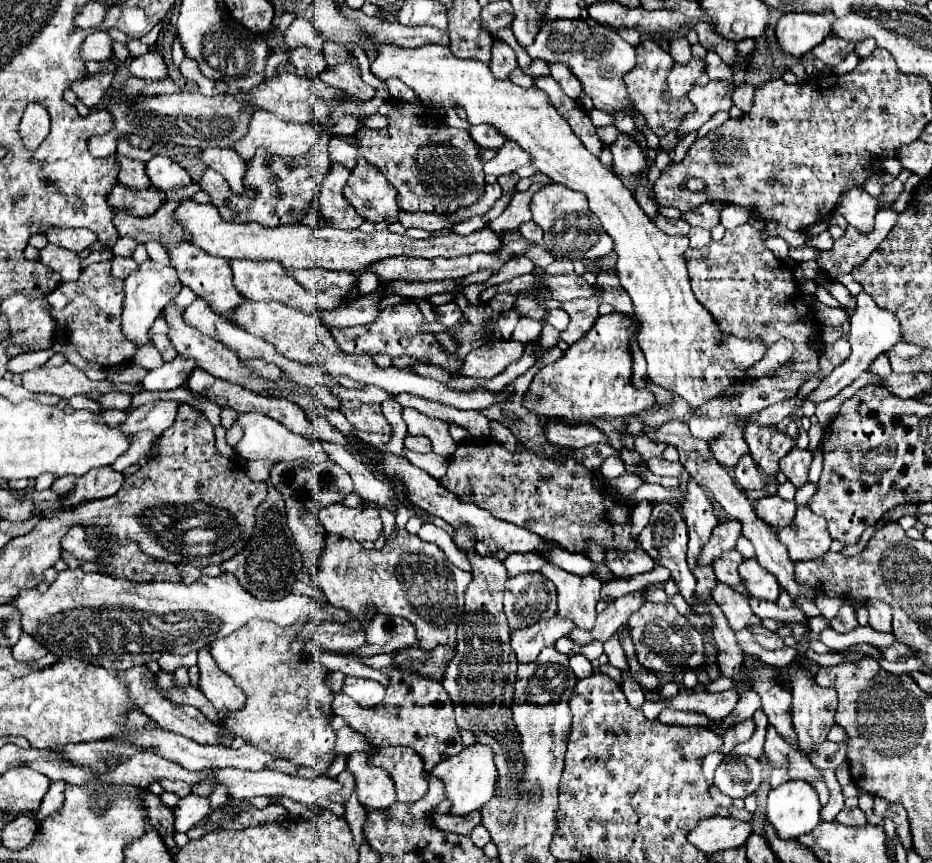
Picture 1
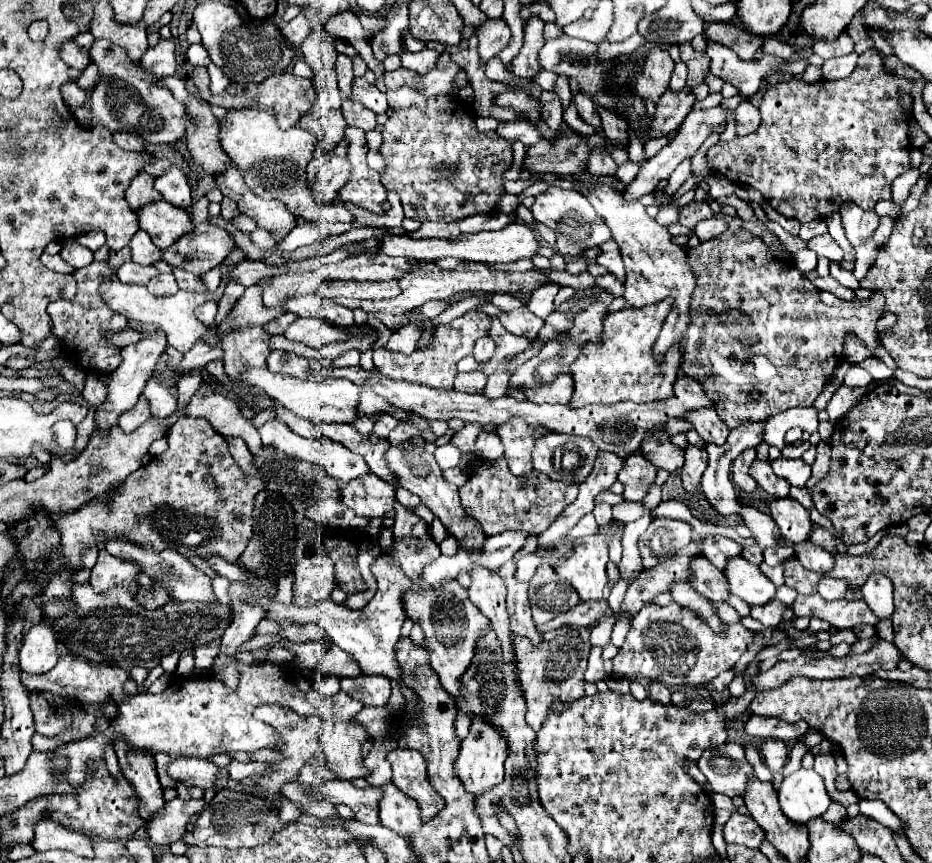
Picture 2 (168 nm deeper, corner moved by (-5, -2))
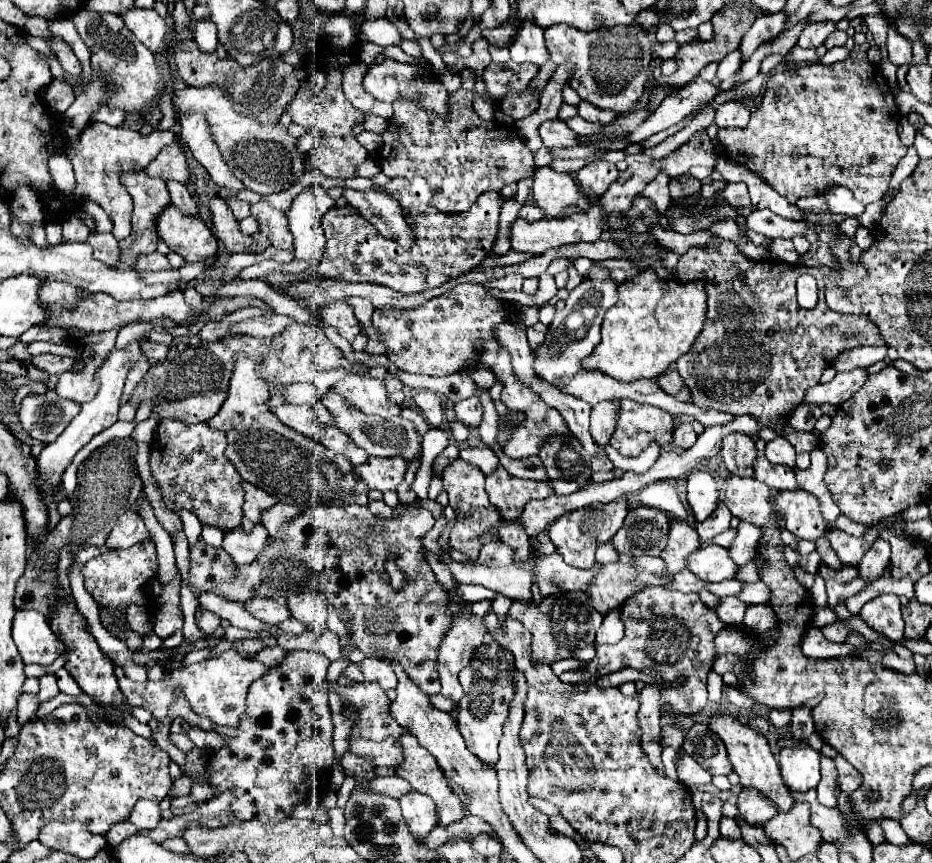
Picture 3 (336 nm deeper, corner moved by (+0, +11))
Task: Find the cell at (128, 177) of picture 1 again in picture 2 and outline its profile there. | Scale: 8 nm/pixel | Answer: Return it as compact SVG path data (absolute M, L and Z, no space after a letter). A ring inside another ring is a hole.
M141 172L137 178L133 178L131 186L125 192L125 198L133 210L139 210L145 204L163 200L163 196L153 188L153 178L147 172Z

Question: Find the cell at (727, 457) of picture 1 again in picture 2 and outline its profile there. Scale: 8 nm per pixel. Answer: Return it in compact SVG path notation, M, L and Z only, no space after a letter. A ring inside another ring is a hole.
M699 408L699 410L689 410L685 412L685 418L693 424L693 428L699 432L699 436L707 442L707 444L725 444L727 436L729 436L729 428L725 428L725 424L721 424L721 418L717 416L717 412L713 408Z

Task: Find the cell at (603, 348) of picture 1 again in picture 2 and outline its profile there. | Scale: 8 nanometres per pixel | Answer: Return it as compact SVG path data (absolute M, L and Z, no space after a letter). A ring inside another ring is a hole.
M665 298L659 304L611 312L605 318L605 344L601 346L601 352L597 352L597 348L585 348L577 358L577 364L573 364L575 394L569 406L581 408L587 404L617 404L627 400L641 404L673 396L673 382L679 374L683 356L681 344L673 344L665 354L665 376L659 374L659 366L653 358L653 344L661 332L665 316L671 312L671 306L673 300Z

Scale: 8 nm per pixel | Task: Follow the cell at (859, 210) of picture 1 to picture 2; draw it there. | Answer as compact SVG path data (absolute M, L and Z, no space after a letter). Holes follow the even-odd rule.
M853 202L841 204L839 214L841 214L841 222L843 222L845 236L849 238L849 242L855 248L863 248L863 256L857 256L855 270L853 270L855 278L861 280L877 256L877 244L871 238L879 224L879 216L873 210L857 208L857 204Z

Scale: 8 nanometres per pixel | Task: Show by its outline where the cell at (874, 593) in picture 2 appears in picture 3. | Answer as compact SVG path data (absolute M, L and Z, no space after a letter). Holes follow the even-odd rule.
M878 539L878 541L874 541L870 551L862 557L862 561L858 565L860 577L866 583L872 583L884 575L888 563L890 563L890 545L886 541Z

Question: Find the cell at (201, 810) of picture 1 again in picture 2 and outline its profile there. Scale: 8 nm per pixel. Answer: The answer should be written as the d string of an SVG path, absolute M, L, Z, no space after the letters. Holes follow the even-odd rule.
M175 798L171 802L167 802L165 808L161 808L161 812L157 812L157 816L153 816L153 820L147 822L145 830L153 844L169 846L169 844L181 840L181 836L187 830L187 822L189 822L189 816L183 812L183 806L185 806L185 802Z

